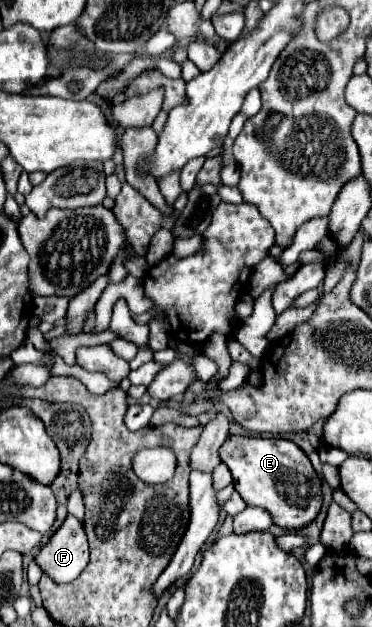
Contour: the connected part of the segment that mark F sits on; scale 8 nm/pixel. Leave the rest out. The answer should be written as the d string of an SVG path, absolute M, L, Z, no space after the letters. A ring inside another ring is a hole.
M68 514L64 524L52 534L52 538L36 554L40 568L58 584L74 580L88 564L90 550L82 522Z

